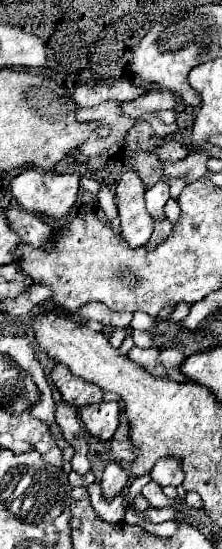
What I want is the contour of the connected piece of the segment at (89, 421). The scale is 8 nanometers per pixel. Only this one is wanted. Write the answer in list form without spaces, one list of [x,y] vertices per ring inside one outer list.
[[[103,401],[95,405],[85,405],[79,409],[79,415],[89,435],[101,441],[109,441],[119,427],[119,405],[117,403]]]

